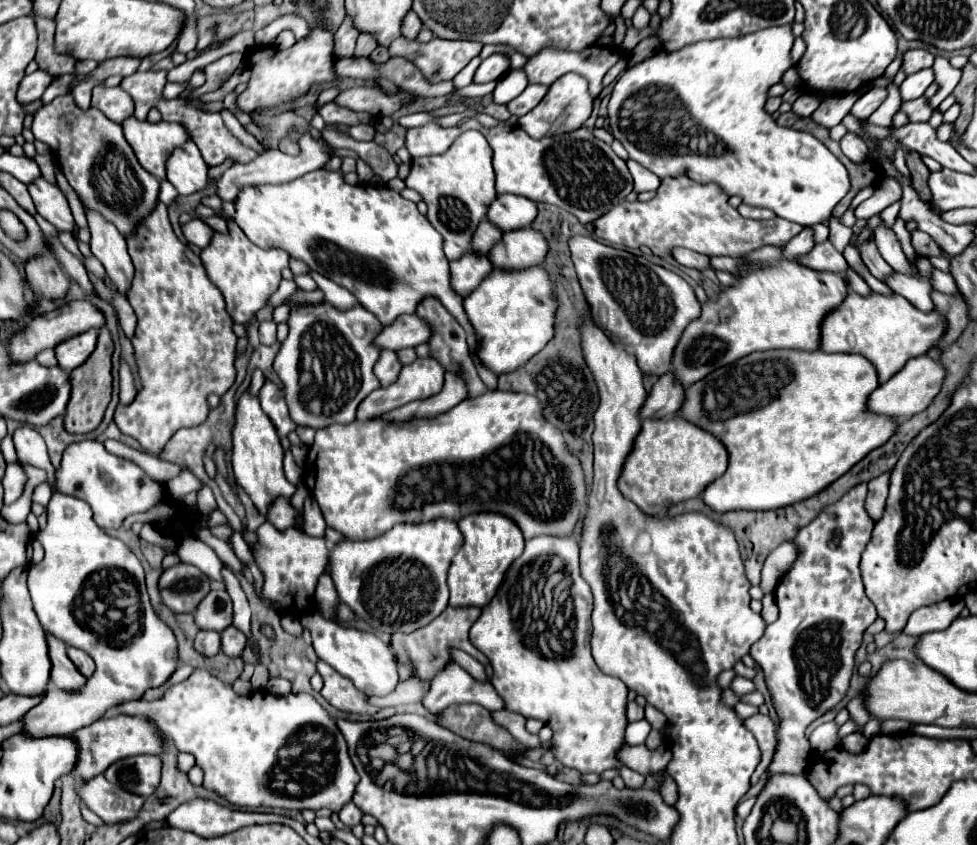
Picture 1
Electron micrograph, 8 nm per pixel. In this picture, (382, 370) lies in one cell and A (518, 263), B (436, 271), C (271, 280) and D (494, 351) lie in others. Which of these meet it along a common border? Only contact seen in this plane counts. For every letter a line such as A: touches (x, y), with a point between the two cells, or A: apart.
A: apart
B: apart
C: apart
D: apart

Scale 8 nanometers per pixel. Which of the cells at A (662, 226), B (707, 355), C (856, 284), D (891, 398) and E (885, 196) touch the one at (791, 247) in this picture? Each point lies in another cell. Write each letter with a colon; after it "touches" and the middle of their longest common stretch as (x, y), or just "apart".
A: touches (792, 237)
B: touches (790, 259)
C: apart
D: apart
E: apart

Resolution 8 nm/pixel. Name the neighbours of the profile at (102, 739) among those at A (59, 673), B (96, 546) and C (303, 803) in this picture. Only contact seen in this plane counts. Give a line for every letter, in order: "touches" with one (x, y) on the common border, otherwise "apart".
A: apart
B: touches (90, 724)
C: touches (140, 717)

